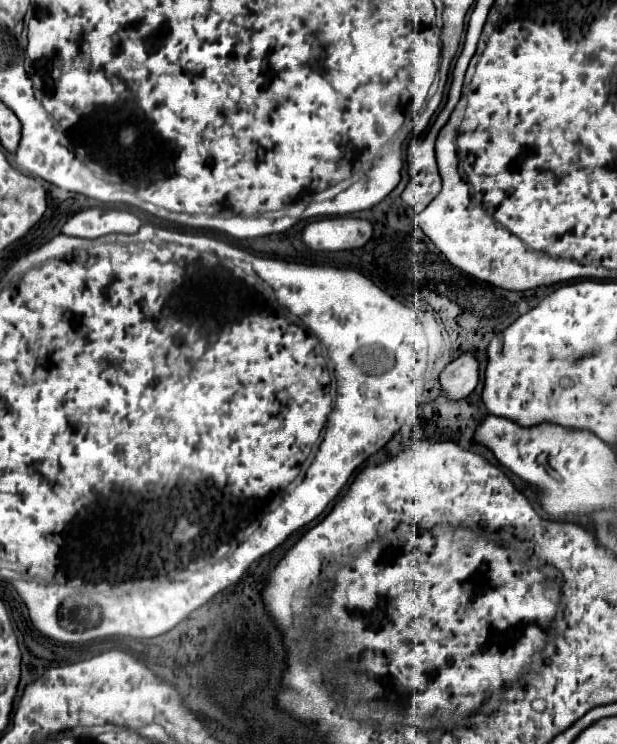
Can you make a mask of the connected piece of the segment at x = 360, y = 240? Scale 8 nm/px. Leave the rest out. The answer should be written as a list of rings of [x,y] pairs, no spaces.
[[[321,218],[303,230],[303,242],[313,250],[337,252],[361,248],[369,242],[373,226],[361,218]]]

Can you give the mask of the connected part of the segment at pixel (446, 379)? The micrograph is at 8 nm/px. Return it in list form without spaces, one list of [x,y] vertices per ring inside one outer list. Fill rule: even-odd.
[[[465,352],[441,372],[439,376],[441,392],[449,400],[463,400],[475,390],[477,378],[479,378],[479,362],[473,352]]]

